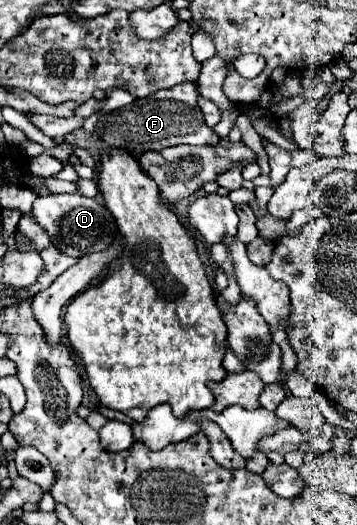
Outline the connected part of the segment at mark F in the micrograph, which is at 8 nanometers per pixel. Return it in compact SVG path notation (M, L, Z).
M195 82L177 84L169 90L159 90L147 98L135 98L131 104L101 116L95 130L107 146L123 148L133 154L179 144L217 144L219 136L207 128L197 98L199 92Z

